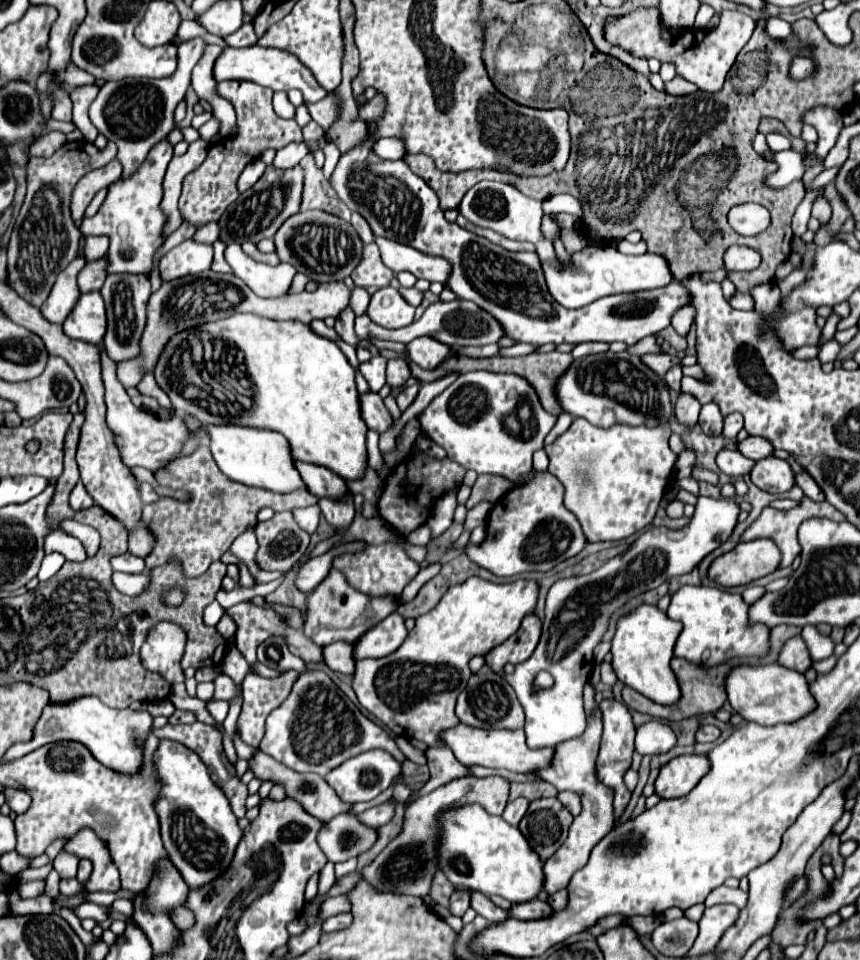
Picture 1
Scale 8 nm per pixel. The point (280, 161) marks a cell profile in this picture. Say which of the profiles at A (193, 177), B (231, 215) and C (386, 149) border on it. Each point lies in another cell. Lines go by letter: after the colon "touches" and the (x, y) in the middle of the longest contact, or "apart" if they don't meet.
A: touches (289, 143)
B: touches (284, 169)
C: apart

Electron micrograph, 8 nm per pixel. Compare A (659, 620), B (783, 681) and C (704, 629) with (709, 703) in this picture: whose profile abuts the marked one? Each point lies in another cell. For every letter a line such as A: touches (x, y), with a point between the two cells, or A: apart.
A: touches (655, 701)
B: touches (725, 685)
C: touches (700, 666)

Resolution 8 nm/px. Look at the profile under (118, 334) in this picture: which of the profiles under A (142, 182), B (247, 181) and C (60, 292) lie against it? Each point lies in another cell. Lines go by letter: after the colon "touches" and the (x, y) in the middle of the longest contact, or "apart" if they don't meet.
A: touches (128, 272)
B: apart
C: apart

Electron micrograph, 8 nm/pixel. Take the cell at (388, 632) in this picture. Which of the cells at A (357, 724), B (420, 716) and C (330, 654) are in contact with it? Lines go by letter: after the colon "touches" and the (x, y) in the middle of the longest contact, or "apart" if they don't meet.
A: apart
B: touches (389, 653)
C: touches (352, 653)

